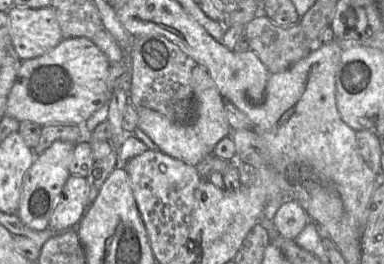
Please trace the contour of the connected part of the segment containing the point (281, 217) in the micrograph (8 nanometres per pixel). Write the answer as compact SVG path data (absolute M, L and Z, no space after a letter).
M295 200L284 201L272 220L276 231L291 240L295 240L308 223L310 220L306 211Z

